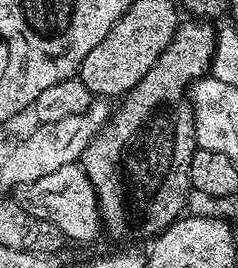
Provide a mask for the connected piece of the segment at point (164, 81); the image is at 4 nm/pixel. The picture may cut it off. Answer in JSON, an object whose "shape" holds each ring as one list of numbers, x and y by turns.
{"shape":[[208,21,181,22,177,26,170,45,154,61,154,69,138,81,134,89,119,100,120,108,109,114,108,122,86,145,80,166,92,182,96,199,100,202,100,221,103,230,112,239,148,239,165,231,174,220,181,218,184,202,192,191,190,181,190,157,198,149,196,130,192,120,192,104,186,92,198,79,205,78,213,66,217,28]]}

